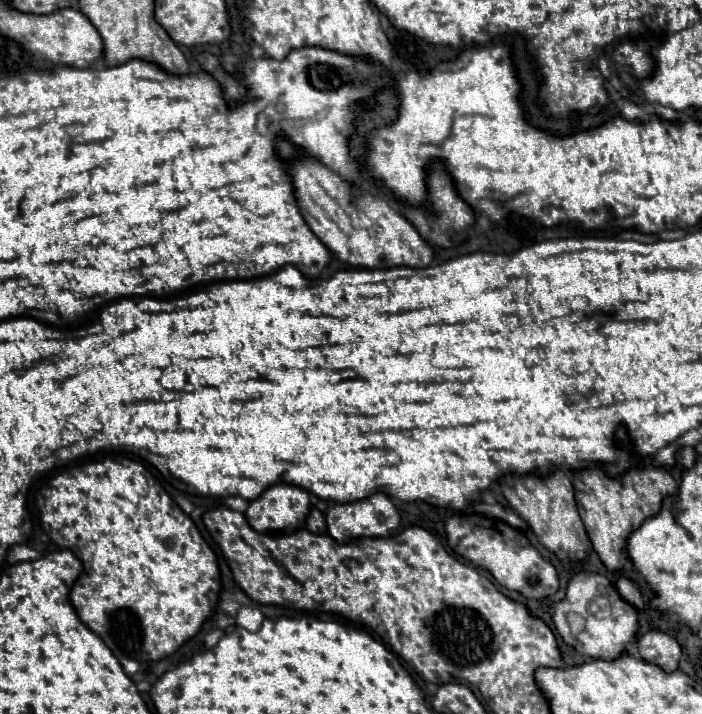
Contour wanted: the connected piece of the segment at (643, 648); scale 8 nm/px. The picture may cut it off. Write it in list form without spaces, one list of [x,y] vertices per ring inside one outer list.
[[[651,630],[639,638],[639,654],[643,660],[657,664],[665,672],[675,672],[681,660],[681,646],[669,634]]]

